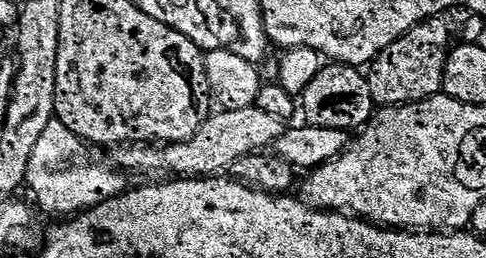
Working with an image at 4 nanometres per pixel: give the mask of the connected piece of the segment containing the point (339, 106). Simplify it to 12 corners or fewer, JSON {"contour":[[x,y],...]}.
{"contour":[[322,66],[299,96],[308,126],[353,133],[374,118],[356,66]]}

